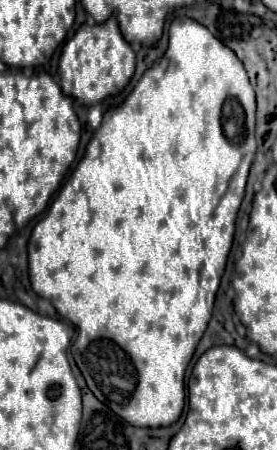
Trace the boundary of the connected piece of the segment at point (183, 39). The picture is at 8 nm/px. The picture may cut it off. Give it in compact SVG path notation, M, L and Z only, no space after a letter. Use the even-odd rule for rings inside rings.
M176 18L170 24L170 40L168 50L162 60L156 62L154 68L146 70L142 80L136 84L136 88L130 92L130 96L116 108L108 110L104 114L104 120L100 128L96 130L94 138L90 140L86 154L82 162L78 164L76 172L70 176L70 180L62 186L58 198L48 208L46 216L34 226L30 242L28 242L28 262L30 262L30 282L32 290L50 300L50 304L56 308L56 312L65 320L70 320L77 329L74 344L72 344L72 356L76 366L80 368L88 388L92 394L106 404L116 416L126 420L130 426L140 428L164 428L180 420L184 410L184 374L186 368L196 352L196 346L200 338L204 336L204 330L210 322L210 314L214 308L216 292L220 286L220 278L226 268L228 252L234 238L234 222L238 208L244 198L244 186L248 178L250 164L254 160L256 152L256 140L254 140L254 90L246 78L246 70L242 62L236 58L236 54L222 46L218 38L210 34L202 24L190 20L190 18ZM228 98L236 98L240 106L244 108L244 130L228 138L222 128L222 106Z

